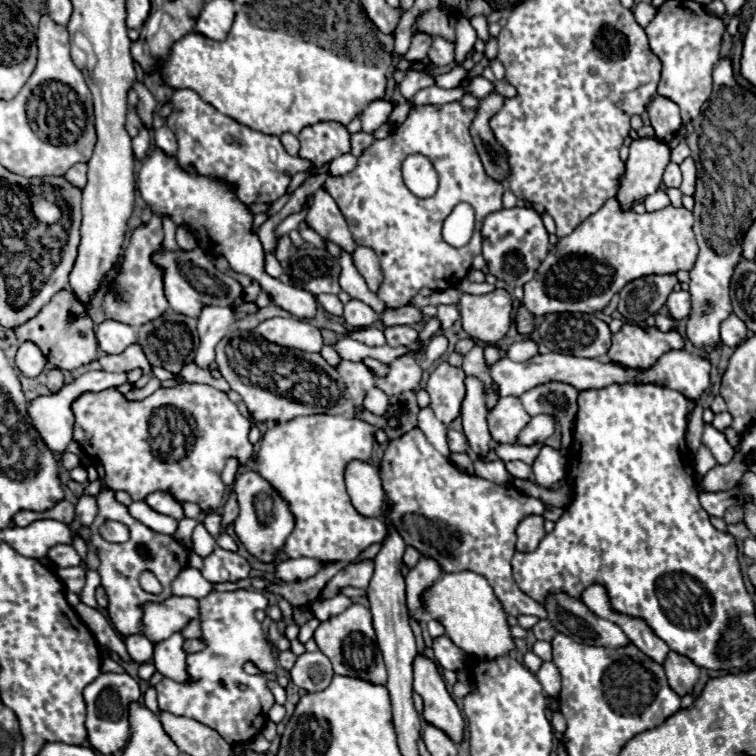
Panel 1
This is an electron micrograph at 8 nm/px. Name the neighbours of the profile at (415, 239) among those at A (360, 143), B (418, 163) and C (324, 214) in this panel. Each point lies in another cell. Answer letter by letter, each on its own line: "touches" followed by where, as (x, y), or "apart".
A: touches (368, 147)
B: touches (433, 167)
C: touches (341, 214)

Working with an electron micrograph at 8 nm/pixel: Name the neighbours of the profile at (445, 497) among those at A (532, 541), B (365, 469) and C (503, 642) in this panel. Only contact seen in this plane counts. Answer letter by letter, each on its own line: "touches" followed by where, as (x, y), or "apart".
A: touches (519, 524)
B: touches (384, 492)
C: touches (487, 581)

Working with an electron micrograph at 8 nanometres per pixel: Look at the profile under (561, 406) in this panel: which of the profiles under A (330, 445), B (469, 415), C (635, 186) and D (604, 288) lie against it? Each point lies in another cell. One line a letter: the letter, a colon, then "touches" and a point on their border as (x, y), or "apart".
A: apart
B: apart
C: apart
D: apart

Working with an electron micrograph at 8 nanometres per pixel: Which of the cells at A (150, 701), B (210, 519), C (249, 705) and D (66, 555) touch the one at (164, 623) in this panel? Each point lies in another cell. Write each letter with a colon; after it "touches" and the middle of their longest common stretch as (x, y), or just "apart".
A: apart
B: apart
C: touches (198, 609)
D: apart

